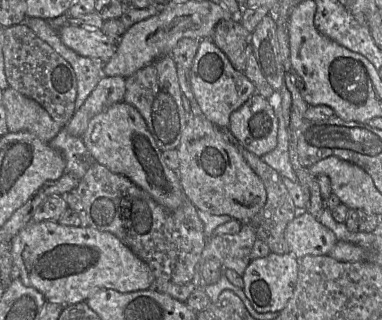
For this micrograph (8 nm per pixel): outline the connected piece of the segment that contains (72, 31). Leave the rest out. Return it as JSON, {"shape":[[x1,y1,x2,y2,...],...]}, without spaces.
{"shape":[[65,25,58,30,61,41,77,54,106,63,117,50,118,40,105,35,101,29]]}

